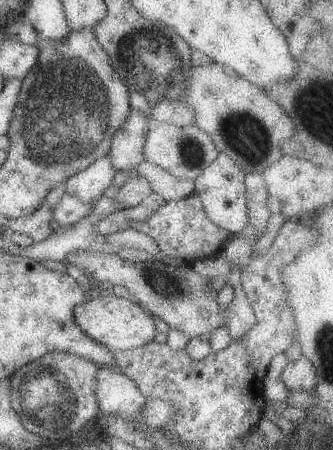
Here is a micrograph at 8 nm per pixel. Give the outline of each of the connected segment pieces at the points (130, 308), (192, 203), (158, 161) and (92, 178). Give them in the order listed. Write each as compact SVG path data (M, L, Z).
M108 290L98 296L73 307L73 320L81 332L85 332L93 342L105 346L109 352L129 350L147 344L156 334L153 318L141 305L130 299L120 298Z
M194 192L177 200L168 200L153 214L149 214L147 220L133 222L129 230L150 236L165 256L177 258L190 265L198 258L213 256L215 252L222 253L235 238L239 238L237 233L227 232L207 218L201 199Z
M153 122L143 144L143 160L154 164L171 174L177 180L195 180L218 155L211 138L195 125L175 126L175 124Z
M105 154L91 162L85 170L64 180L64 192L75 196L83 204L93 204L102 192L113 182L117 170L111 166L111 156Z

